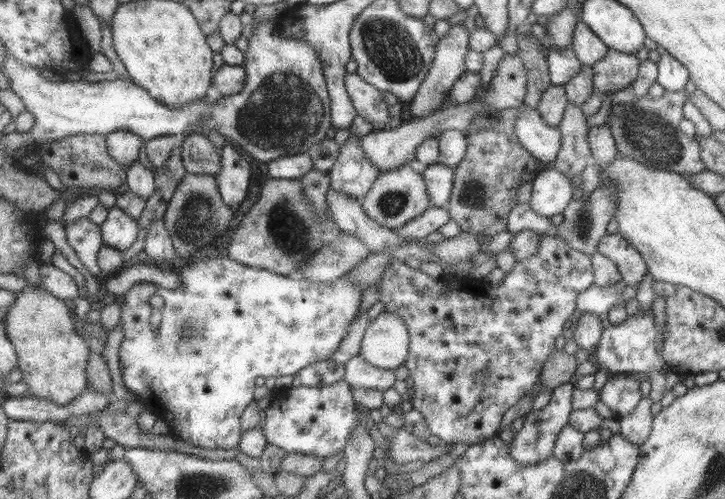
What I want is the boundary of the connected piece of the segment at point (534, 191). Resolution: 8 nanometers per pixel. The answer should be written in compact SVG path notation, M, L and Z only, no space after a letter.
M555 169L539 173L531 182L531 196L527 204L539 216L549 218L562 214L563 209L573 198L576 180L569 180Z

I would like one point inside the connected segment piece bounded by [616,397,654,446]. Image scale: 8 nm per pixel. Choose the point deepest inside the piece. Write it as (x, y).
(635, 427)

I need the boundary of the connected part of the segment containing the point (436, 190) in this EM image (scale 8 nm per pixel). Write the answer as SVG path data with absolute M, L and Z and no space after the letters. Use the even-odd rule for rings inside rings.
M438 163L428 166L424 171L424 177L432 204L438 207L448 207L454 192L455 169Z

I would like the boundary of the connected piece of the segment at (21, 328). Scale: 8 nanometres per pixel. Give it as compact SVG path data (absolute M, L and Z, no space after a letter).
M41 286L26 288L17 292L18 299L11 306L10 314L6 323L6 331L11 342L16 346L18 352L18 363L24 372L24 382L28 386L28 395L45 400L52 400L60 406L69 406L76 398L85 395L89 389L90 376L88 366L90 366L91 350L89 343L83 336L77 334L75 330L76 318L69 308L70 302L61 300L55 294L51 294Z

